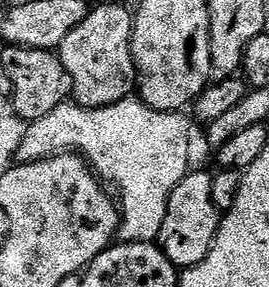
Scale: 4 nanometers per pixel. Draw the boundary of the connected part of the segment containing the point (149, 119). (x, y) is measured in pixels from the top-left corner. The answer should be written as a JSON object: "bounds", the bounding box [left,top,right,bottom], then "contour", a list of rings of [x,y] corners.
{"bounds":[17,97,192,243],"contour":[[[131,97],[107,107],[80,107],[73,101],[67,101],[52,109],[52,113],[40,117],[40,121],[27,126],[18,151],[17,162],[35,163],[41,159],[50,159],[54,155],[67,153],[82,156],[99,179],[118,190],[116,202],[120,208],[120,218],[117,238],[123,243],[152,243],[157,240],[160,225],[164,225],[164,213],[168,213],[168,197],[172,197],[172,189],[180,185],[180,181],[192,167],[191,120],[189,118],[186,120],[184,116],[185,114],[177,111],[152,109],[138,97]]]}

